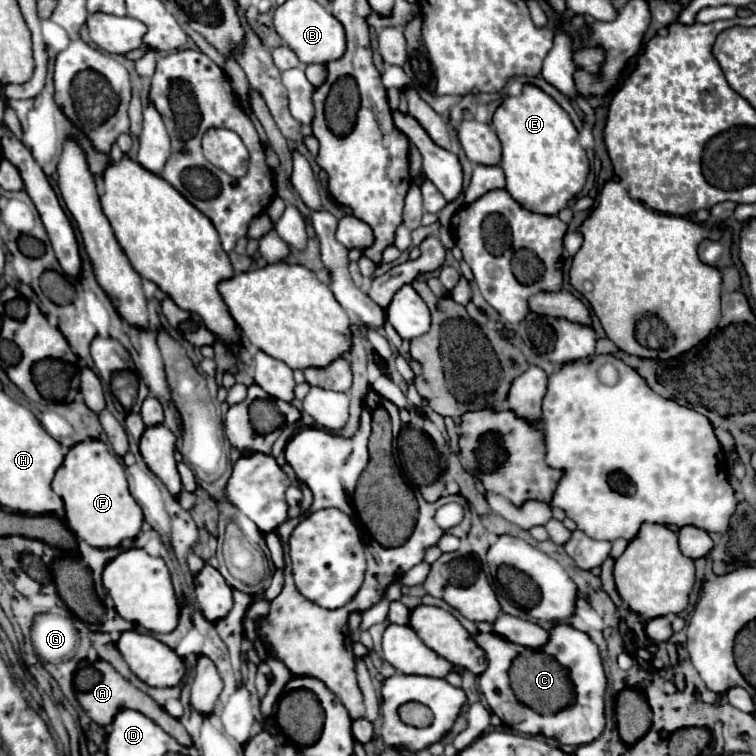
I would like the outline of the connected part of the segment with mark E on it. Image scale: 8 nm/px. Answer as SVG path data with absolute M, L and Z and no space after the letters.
M527 85L521 97L507 97L503 105L495 111L493 127L503 145L503 161L501 167L507 177L507 193L521 203L521 207L539 213L539 215L557 215L567 203L583 189L585 179L589 175L589 159L585 149L579 145L577 129L571 123L569 115L541 89Z

